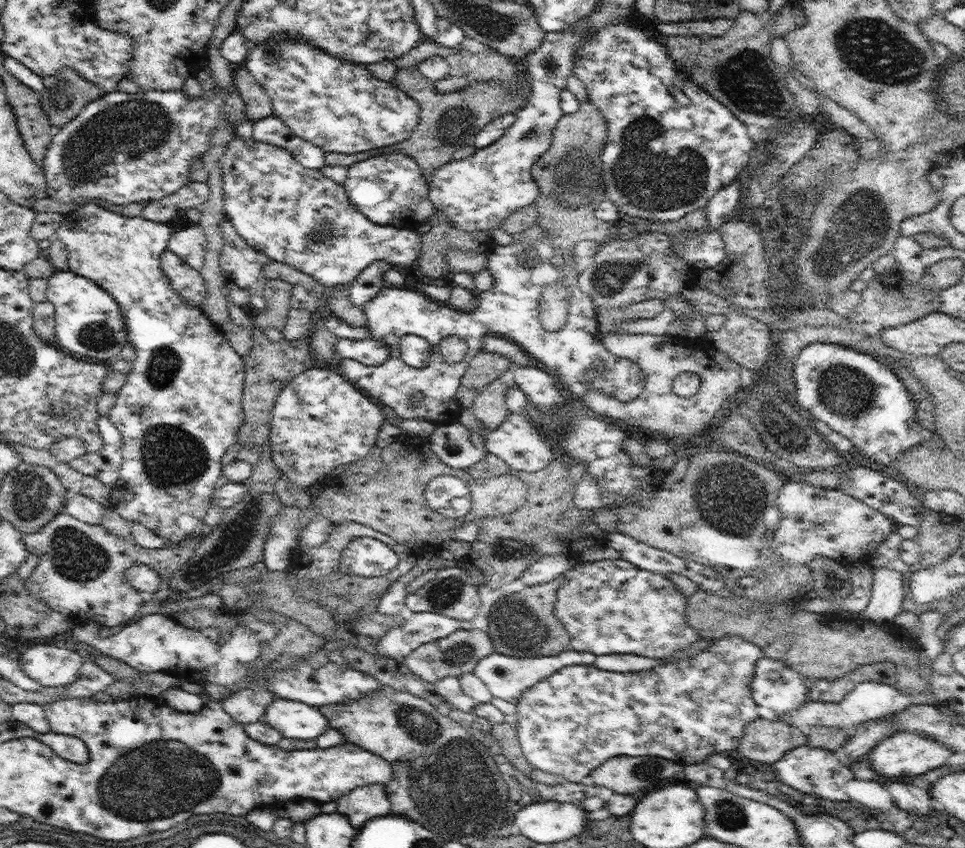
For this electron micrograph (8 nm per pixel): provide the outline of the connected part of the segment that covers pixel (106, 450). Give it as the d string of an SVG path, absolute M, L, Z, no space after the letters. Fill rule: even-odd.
M109 415L100 416L97 427L103 438L103 449L100 452L86 453L68 464L78 472L98 478L106 486L114 486L119 479L123 461L123 438Z

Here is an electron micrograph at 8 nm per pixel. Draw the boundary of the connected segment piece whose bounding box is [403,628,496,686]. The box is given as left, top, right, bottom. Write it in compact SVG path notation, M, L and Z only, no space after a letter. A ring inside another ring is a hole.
M460 628L444 638L421 644L403 660L403 663L426 684L434 686L435 682L442 680L442 677L460 677L461 674L473 672L482 658L494 652L496 652L495 646L492 646L492 639L488 632Z

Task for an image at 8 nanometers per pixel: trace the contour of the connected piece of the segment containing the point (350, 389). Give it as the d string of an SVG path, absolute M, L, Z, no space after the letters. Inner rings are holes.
M313 367L295 377L278 395L272 414L273 422L268 442L272 447L274 464L281 472L281 476L305 490L322 481L340 464L366 458L370 448L376 445L379 428L385 421L385 414L376 405L376 401L356 389L348 380L340 376L340 372L332 368Z

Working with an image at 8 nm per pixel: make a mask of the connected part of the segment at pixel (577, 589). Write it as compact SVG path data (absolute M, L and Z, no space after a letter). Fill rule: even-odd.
M619 558L576 563L568 572L562 574L560 579L563 581L557 590L555 615L571 636L571 648L574 650L591 652L596 656L616 652L654 659L668 658L701 639L699 632L687 623L687 596L683 596L663 574L638 568L635 564Z

